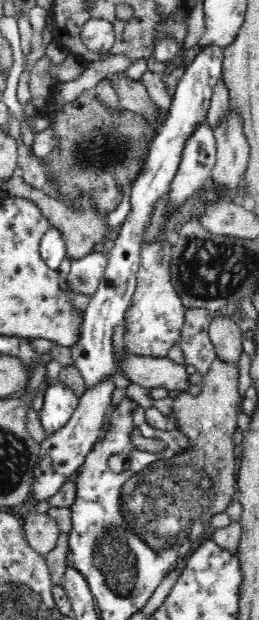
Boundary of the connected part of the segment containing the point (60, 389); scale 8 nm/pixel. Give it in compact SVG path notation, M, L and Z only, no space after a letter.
M62 384L50 385L45 389L43 397L43 407L39 413L42 432L45 435L54 435L72 419L79 397Z

